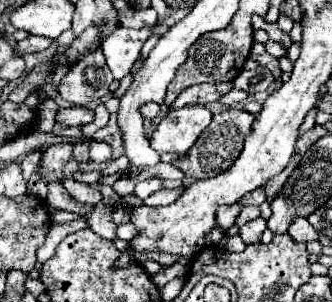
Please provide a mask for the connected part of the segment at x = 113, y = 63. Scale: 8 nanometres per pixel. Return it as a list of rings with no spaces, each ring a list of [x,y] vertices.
[[[118,27],[114,33],[110,33],[102,41],[106,65],[110,67],[114,79],[122,79],[126,73],[130,73],[132,65],[140,57],[140,49],[142,49],[144,41],[150,35],[152,35],[150,27],[144,27],[144,29]]]

